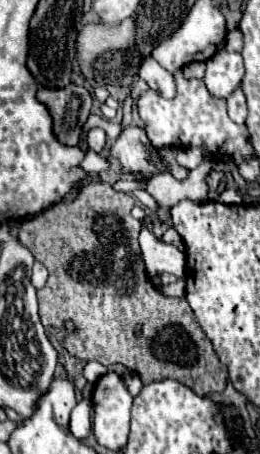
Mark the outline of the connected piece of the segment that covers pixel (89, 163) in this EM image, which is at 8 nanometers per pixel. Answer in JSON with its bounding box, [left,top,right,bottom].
[81,151,111,173]

